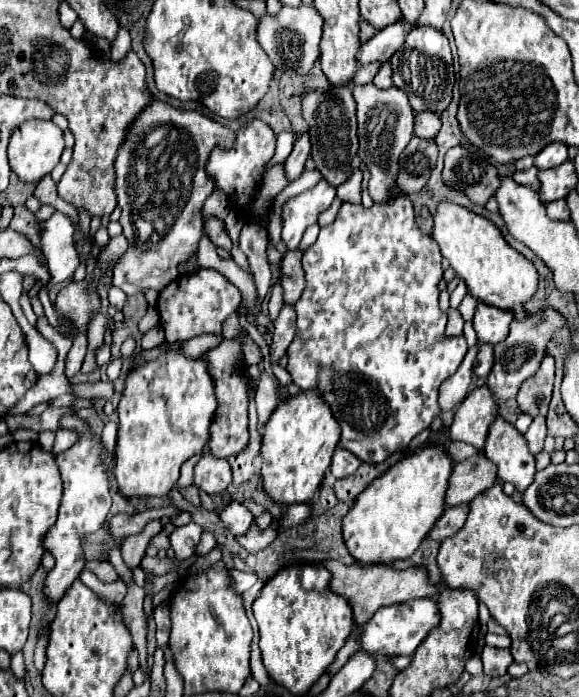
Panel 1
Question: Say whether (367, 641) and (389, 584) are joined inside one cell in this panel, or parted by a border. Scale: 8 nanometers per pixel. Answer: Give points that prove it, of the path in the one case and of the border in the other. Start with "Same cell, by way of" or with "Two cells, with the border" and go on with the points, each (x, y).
Two cells, with the border (357, 629), (366, 625), (370, 618), (384, 606), (403, 604), (408, 600), (436, 598)

